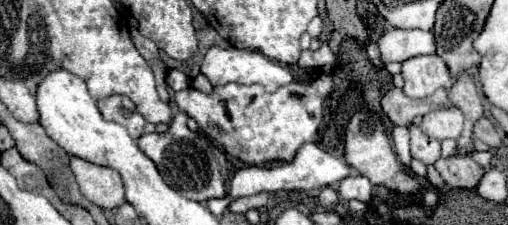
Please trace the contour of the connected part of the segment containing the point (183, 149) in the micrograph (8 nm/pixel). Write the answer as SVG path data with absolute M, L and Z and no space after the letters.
M180 111L166 133L144 133L138 137L138 147L156 163L160 175L164 181L176 189L180 195L192 201L206 201L212 197L220 197L226 191L226 181L228 181L228 163L222 153L210 139L200 133L192 133L186 125L188 115Z

